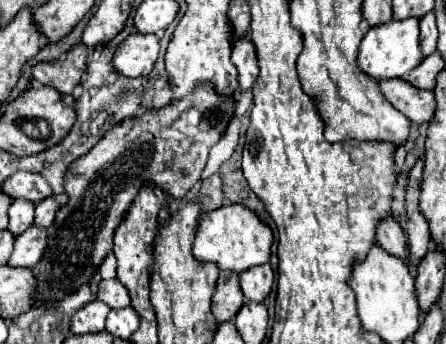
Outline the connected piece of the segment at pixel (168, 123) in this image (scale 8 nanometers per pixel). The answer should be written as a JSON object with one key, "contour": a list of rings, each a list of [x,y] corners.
{"contour":[[[203,83],[203,87],[199,87],[195,95],[187,95],[187,99],[175,99],[175,103],[169,103],[163,109],[149,109],[143,115],[129,117],[117,123],[87,155],[83,155],[83,159],[71,163],[63,185],[69,201],[57,209],[51,229],[47,229],[47,251],[43,259],[31,269],[35,271],[37,279],[33,307],[45,305],[45,309],[51,309],[57,303],[61,303],[65,291],[69,295],[91,281],[97,267],[113,249],[113,235],[119,223],[125,219],[135,195],[147,181],[159,187],[165,193],[165,197],[175,195],[177,199],[183,199],[183,195],[187,195],[193,189],[193,185],[201,179],[201,173],[207,165],[209,149],[221,139],[233,117],[235,99],[219,99],[219,95],[211,91],[211,83]]]}

